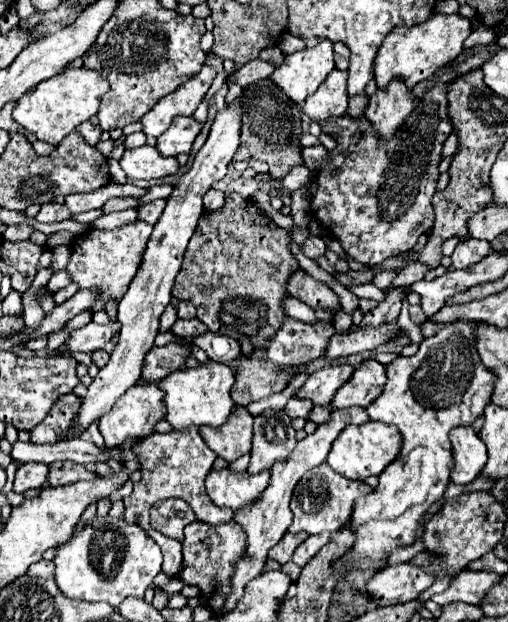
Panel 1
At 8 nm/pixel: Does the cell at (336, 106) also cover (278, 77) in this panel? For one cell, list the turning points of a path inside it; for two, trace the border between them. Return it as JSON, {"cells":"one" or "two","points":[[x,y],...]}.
{"cells":"two","points":[[302,105],[305,99],[314,94],[320,87],[320,84],[327,80],[328,74],[335,69]]}

